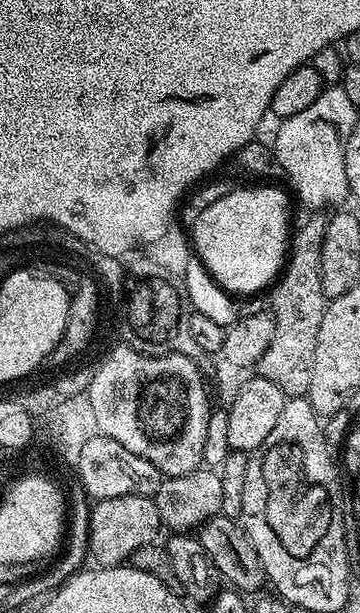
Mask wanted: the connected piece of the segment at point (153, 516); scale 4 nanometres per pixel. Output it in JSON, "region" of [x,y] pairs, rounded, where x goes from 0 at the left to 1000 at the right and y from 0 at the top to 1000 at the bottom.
{"region":[[[333,808],[322,814],[261,817],[250,825],[247,907],[264,909],[272,914],[264,917],[283,925],[358,917],[367,899],[431,887],[442,881],[439,868],[453,868],[453,863],[444,834],[425,811]]]}

